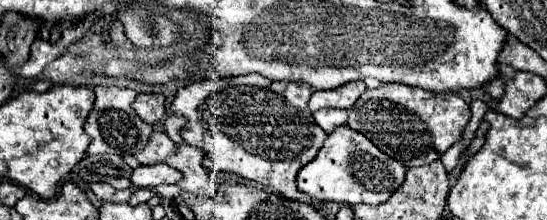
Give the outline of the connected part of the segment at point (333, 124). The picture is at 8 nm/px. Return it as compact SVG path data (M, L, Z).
M321 109L321 111L315 111L313 117L315 117L315 123L327 133L333 133L337 127L347 123L345 109Z

